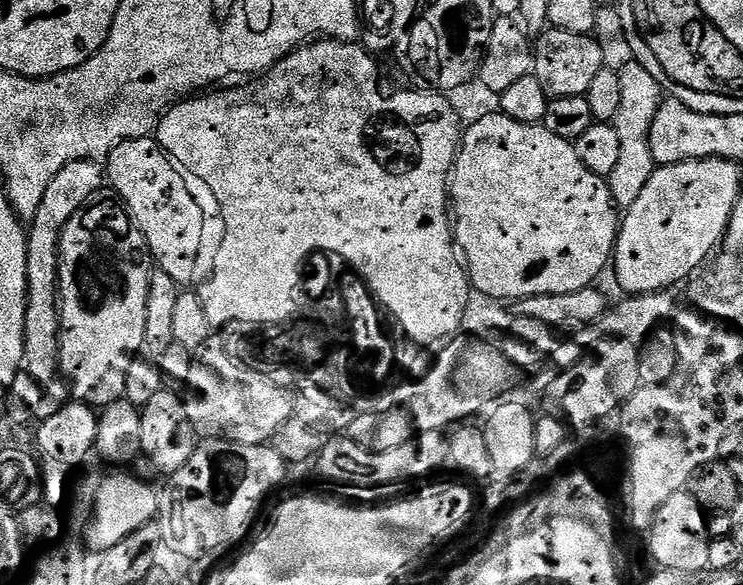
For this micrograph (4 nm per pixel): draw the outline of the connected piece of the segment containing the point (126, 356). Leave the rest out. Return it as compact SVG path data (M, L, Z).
M89 202L85 204L70 222L66 222L66 230L62 230L60 239L60 372L63 379L67 380L72 395L79 403L91 404L99 410L115 400L125 399L126 396L126 374L130 374L133 360L141 355L146 338L146 298L150 298L150 278L154 271L152 252L148 249L148 243L143 234L132 222L131 216L119 203L96 204Z

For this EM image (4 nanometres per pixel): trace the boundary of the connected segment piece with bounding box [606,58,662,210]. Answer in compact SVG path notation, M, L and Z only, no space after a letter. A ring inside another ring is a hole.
M635 58L626 66L622 66L619 74L622 82L622 98L618 101L618 114L614 121L618 130L618 162L606 179L617 209L627 210L630 206L634 206L638 194L642 194L643 187L658 167L656 159L650 154L650 126L654 122L654 114L662 99L662 89L654 74L650 74L650 70L646 70L646 66L642 66Z

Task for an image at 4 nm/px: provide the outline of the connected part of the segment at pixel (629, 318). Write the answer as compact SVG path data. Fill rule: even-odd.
M668 290L651 292L641 296L625 295L620 298L624 300L618 301L617 304L615 301L602 313L598 323L577 327L573 331L576 333L569 340L561 339L556 345L551 363L553 365L557 364L557 369L560 370L574 366L605 338L643 342L650 333L656 331L665 322L671 321L675 317L678 311L678 303L676 304L676 300L672 295L673 293Z

